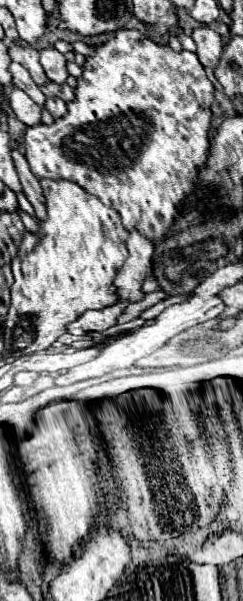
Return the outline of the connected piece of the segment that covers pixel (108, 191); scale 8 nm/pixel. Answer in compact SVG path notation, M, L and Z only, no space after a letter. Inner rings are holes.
M117 30L113 34L113 38L109 38L103 44L93 46L93 56L85 58L85 64L81 66L83 74L77 78L77 86L75 86L75 100L67 104L67 114L57 118L51 126L31 126L25 130L25 158L31 166L31 172L37 176L37 180L43 178L65 179L76 182L85 188L89 194L97 196L99 200L103 200L105 204L111 204L121 220L123 226L131 232L137 230L139 234L143 234L145 238L149 238L153 244L159 244L171 230L177 214L179 214L179 204L183 204L183 200L195 190L195 182L197 182L197 174L199 170L205 166L207 162L207 152L209 152L209 122L211 122L211 102L213 102L213 84L207 80L205 70L201 66L201 62L197 60L195 52L175 52L171 46L167 44L159 44L153 38L149 38L147 34L139 32L139 30Z

